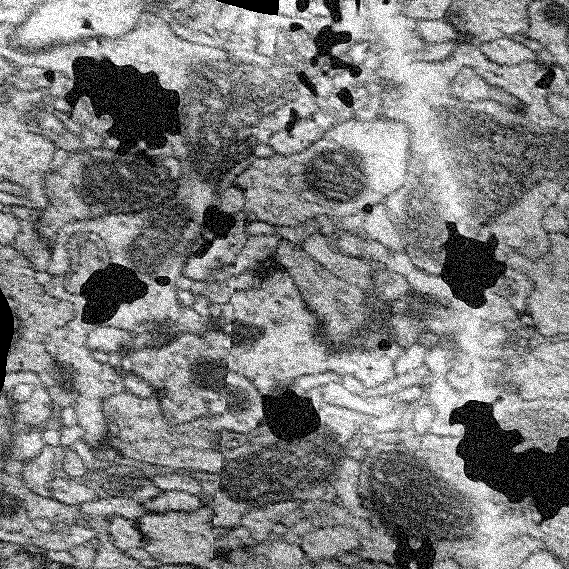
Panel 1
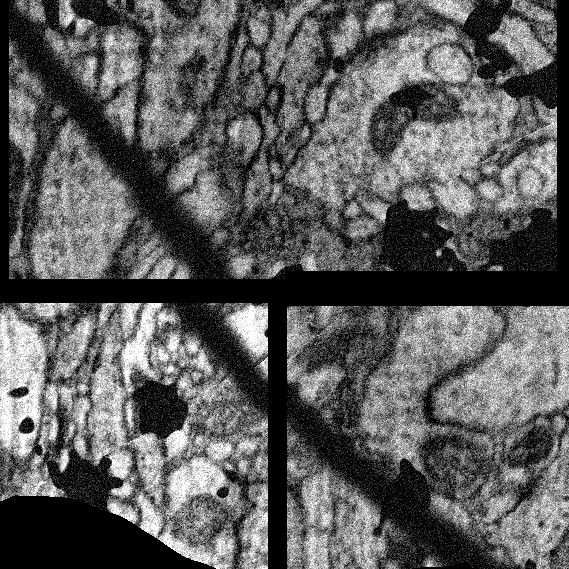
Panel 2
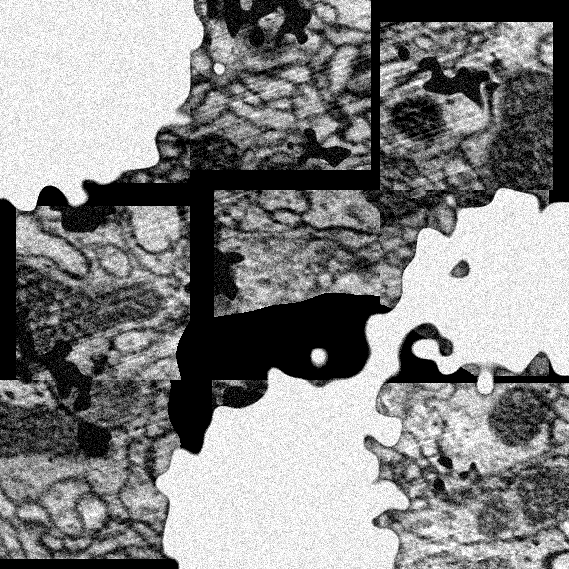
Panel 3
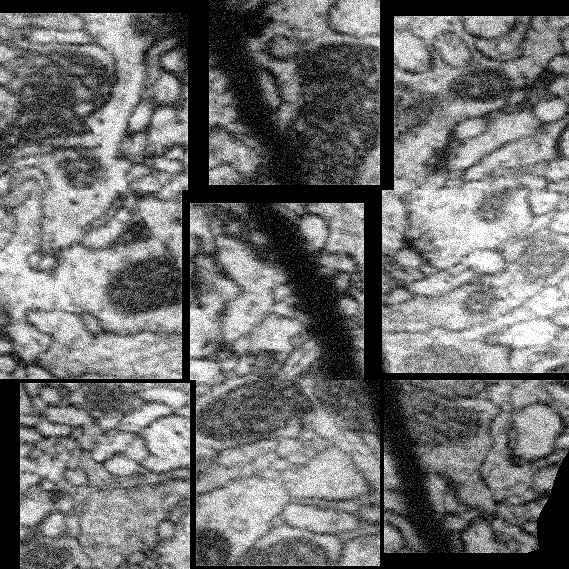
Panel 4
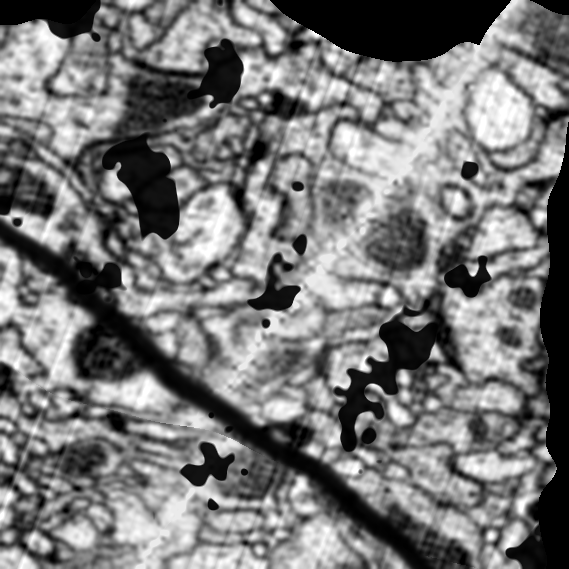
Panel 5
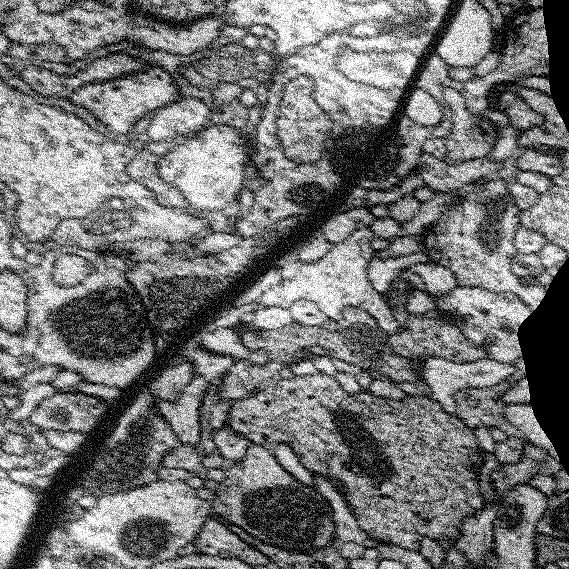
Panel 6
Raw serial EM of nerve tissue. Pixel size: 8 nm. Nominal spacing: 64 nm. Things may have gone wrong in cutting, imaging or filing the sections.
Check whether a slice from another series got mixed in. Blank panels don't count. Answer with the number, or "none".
2

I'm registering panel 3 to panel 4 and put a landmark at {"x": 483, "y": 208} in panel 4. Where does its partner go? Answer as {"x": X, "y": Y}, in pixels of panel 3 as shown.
{"x": 505, "y": 431}

